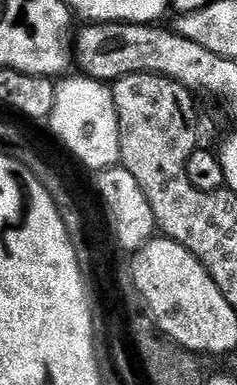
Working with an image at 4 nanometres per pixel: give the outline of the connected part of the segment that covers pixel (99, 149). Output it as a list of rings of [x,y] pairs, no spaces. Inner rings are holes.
[[[65,77],[65,82],[56,86],[56,99],[50,119],[55,137],[60,142],[67,140],[68,144],[64,148],[70,149],[75,159],[79,163],[85,162],[92,172],[117,165],[120,162],[120,129],[111,89],[95,78],[70,77]]]

